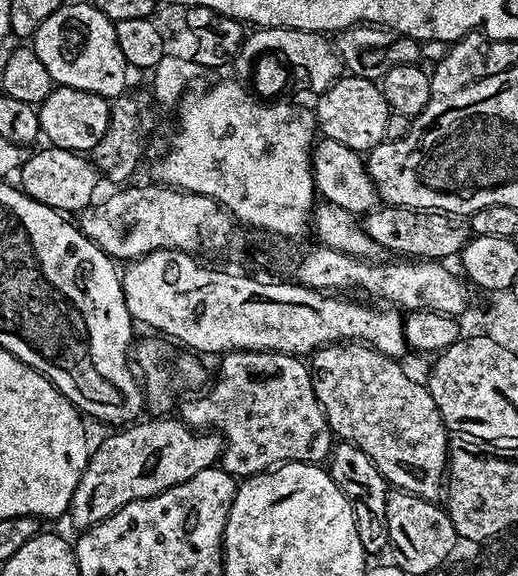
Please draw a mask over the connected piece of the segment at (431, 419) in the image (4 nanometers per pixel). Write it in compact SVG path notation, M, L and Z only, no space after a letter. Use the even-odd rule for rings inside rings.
M334 343L324 345L311 357L313 390L329 427L340 440L358 445L379 467L379 471L394 490L413 493L428 501L442 496L447 481L447 454L450 434L429 390L420 381L408 377L400 360L388 357L368 343Z

